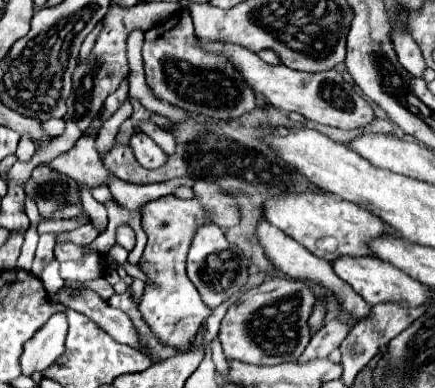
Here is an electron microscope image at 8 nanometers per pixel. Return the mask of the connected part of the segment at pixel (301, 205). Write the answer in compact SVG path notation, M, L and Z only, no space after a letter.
M331 194L271 196L265 204L265 220L327 262L333 262L339 256L373 256L369 242L389 232L387 224L373 212Z

